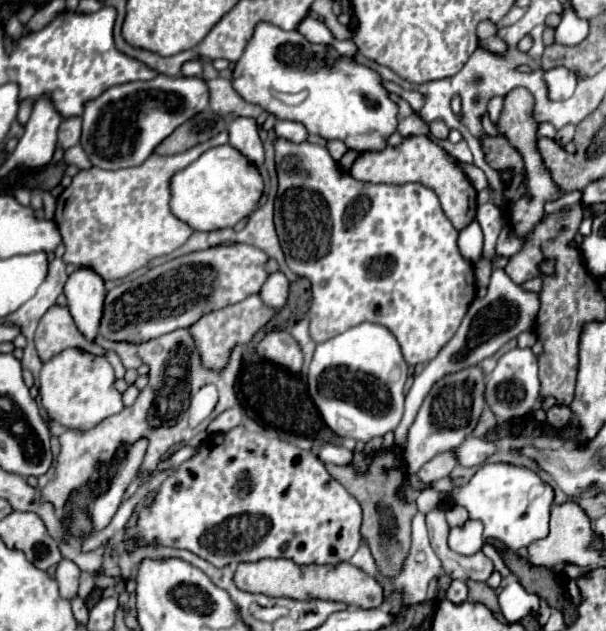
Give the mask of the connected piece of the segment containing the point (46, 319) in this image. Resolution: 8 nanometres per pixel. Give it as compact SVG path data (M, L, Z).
M52 305L44 317L38 323L36 335L34 335L34 345L38 349L38 355L42 361L48 361L56 353L68 349L68 347L80 347L88 353L94 355L104 355L104 349L98 347L96 343L84 339L80 335L70 311L66 305Z

